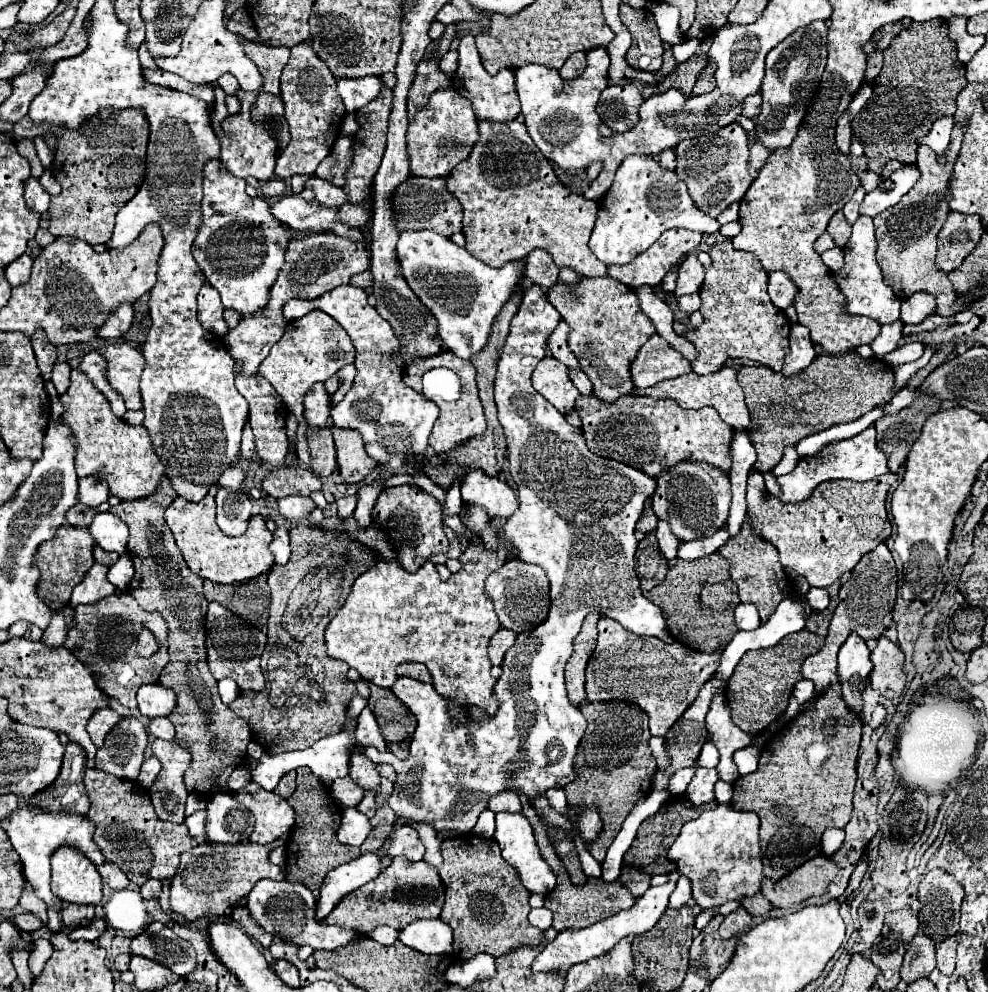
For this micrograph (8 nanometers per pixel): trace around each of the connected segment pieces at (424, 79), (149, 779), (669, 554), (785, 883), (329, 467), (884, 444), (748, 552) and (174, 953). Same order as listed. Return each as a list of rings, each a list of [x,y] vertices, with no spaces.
[[[422,60],[416,68],[416,78],[410,86],[408,94],[408,118],[414,120],[416,112],[428,104],[428,96],[438,90],[450,86],[450,78],[444,76],[438,68],[438,60]]]
[[[154,756],[144,758],[142,768],[140,768],[140,776],[138,776],[138,784],[148,788],[154,782],[154,776],[158,776],[158,772],[160,772],[160,762]]]
[[[658,522],[656,538],[658,538],[658,544],[660,544],[662,554],[664,554],[666,560],[668,560],[668,566],[672,566],[674,560],[676,560],[676,550],[678,550],[680,540],[670,532],[670,526],[668,526],[666,522]]]
[[[818,854],[778,882],[764,878],[762,894],[776,908],[792,908],[812,896],[822,896],[838,874],[838,866],[830,856]]]
[[[330,428],[324,430],[306,430],[310,452],[312,452],[312,472],[318,478],[326,478],[336,468],[336,456],[334,456],[334,442]]]
[[[920,396],[914,400],[912,406],[876,420],[878,432],[876,444],[886,454],[890,472],[896,472],[904,464],[914,440],[922,430],[922,424],[926,422],[928,416],[932,416],[938,410],[940,410],[938,398]]]
[[[742,524],[742,530],[738,536],[730,538],[722,548],[720,554],[730,562],[730,576],[732,582],[738,586],[738,596],[742,604],[754,604],[760,614],[760,622],[768,622],[768,616],[772,616],[778,608],[778,604],[786,596],[796,596],[796,584],[794,580],[786,574],[786,570],[780,564],[778,550],[772,544],[766,544],[760,536],[756,536],[750,528],[750,524]]]
[[[152,922],[142,934],[134,936],[130,942],[130,954],[150,958],[178,976],[186,976],[196,968],[194,948],[162,922]]]

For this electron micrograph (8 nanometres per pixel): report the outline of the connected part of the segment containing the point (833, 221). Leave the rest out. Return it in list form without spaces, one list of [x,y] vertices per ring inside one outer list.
[[[838,210],[838,212],[830,218],[826,230],[828,230],[828,234],[834,238],[836,246],[844,246],[846,240],[850,238],[850,232],[852,232],[852,228],[846,224],[846,218],[844,218],[842,210]]]

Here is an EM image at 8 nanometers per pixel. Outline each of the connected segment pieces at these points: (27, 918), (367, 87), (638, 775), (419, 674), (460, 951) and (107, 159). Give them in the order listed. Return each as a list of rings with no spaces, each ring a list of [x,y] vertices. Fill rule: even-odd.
[[[18,914],[14,916],[14,924],[20,932],[32,932],[32,930],[38,930],[42,928],[40,920],[36,916],[30,916],[30,914]]]
[[[376,76],[338,80],[338,94],[346,106],[346,112],[356,112],[382,94],[382,80]]]
[[[606,702],[606,704],[584,704],[580,706],[588,728],[580,740],[574,756],[576,778],[564,786],[568,806],[574,810],[596,810],[602,818],[602,832],[594,842],[588,842],[588,852],[602,862],[608,846],[620,832],[622,822],[632,808],[650,794],[650,772],[656,768],[656,758],[648,746],[648,716],[630,702]]]
[[[418,662],[400,664],[396,672],[398,672],[398,676],[408,676],[408,678],[414,678],[418,682],[430,682],[430,672],[426,670],[424,664],[418,664]]]
[[[472,832],[448,838],[442,842],[442,856],[444,856],[444,864],[440,866],[438,874],[440,874],[442,884],[446,888],[446,902],[444,902],[440,918],[446,920],[454,930],[456,958],[468,960],[478,952],[486,952],[486,954],[492,954],[494,958],[500,958],[500,956],[508,956],[516,948],[522,948],[522,946],[536,948],[542,944],[544,932],[540,928],[534,928],[528,922],[530,892],[518,880],[518,874],[514,872],[514,868],[500,856],[500,848],[492,838],[486,840],[486,838],[480,838]]]
[[[126,108],[122,112],[98,112],[78,130],[42,128],[28,115],[14,124],[16,141],[33,139],[52,130],[58,138],[58,156],[52,164],[52,176],[62,186],[58,196],[50,198],[48,232],[52,236],[74,236],[88,244],[106,244],[112,236],[116,212],[138,192],[144,180],[144,158],[148,128],[146,118]]]

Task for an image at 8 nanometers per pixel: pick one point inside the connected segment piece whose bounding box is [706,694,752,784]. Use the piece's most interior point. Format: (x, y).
(724, 734)

